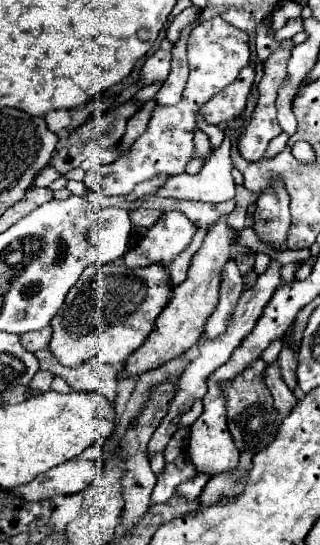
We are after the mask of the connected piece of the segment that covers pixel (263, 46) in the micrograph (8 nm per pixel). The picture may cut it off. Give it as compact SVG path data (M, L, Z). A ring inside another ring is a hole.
M260 22L260 24L256 26L256 53L258 58L260 58L260 62L264 62L278 46L294 48L294 42L292 42L292 40L276 42L276 40L272 38L272 34L267 31L266 26Z

